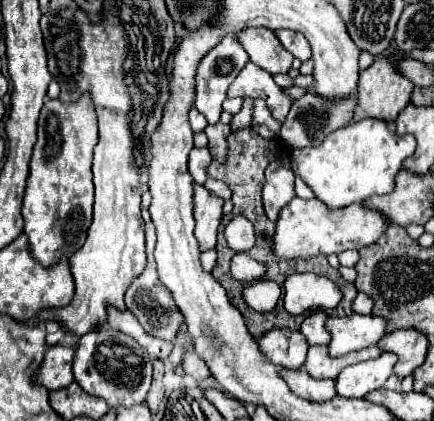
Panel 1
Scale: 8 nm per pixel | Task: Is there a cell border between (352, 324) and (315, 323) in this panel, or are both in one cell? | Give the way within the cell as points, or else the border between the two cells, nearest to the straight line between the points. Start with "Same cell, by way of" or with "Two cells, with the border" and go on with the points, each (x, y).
Two cells, with the border (327, 346), (329, 336), (326, 328), (326, 322), (330, 316)

